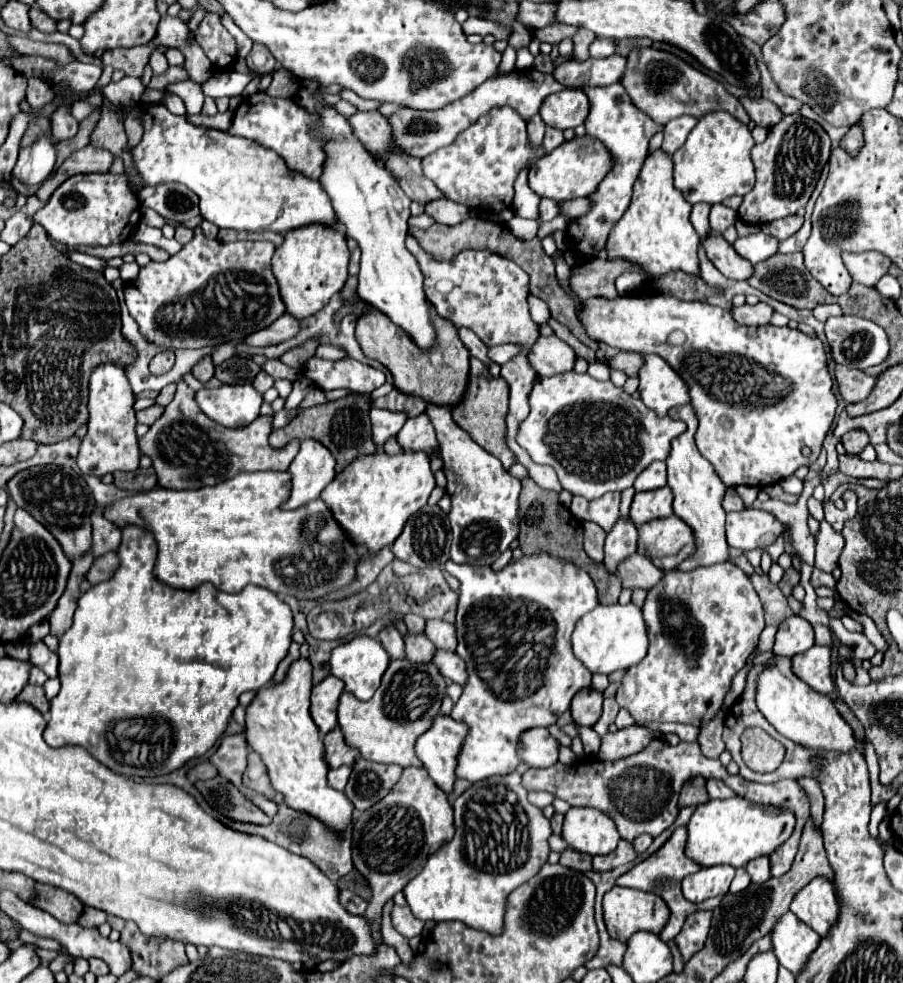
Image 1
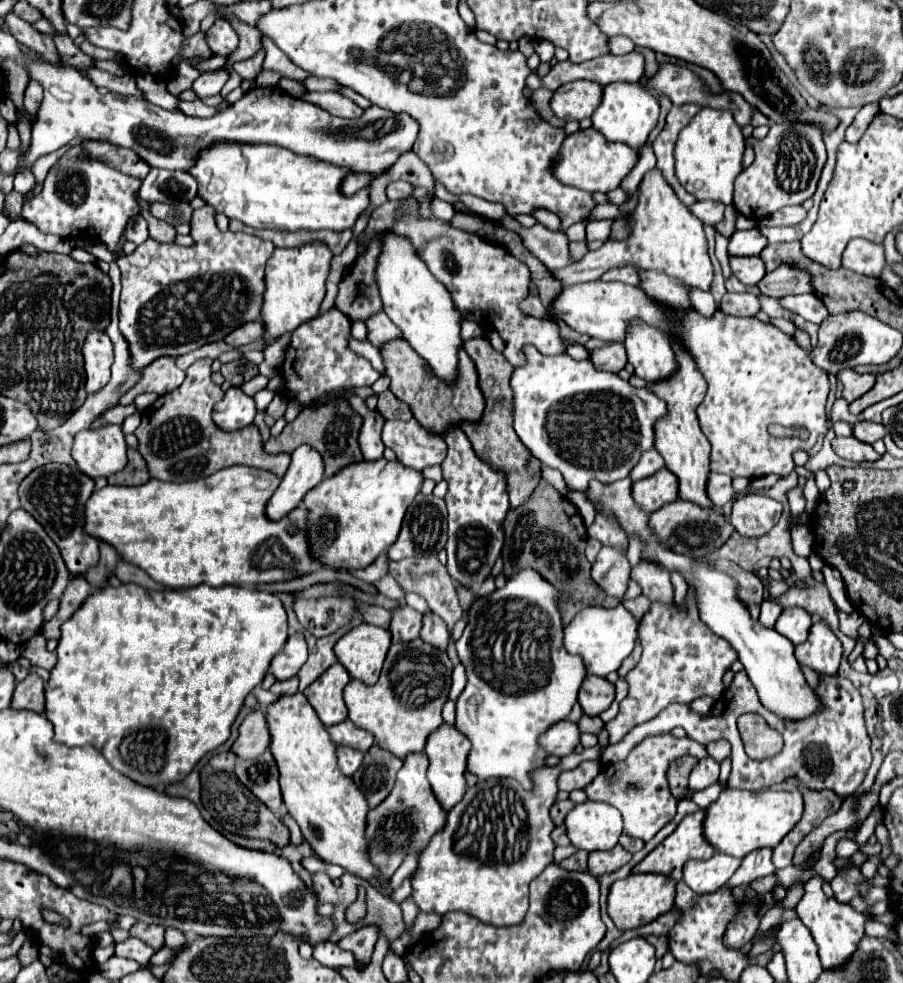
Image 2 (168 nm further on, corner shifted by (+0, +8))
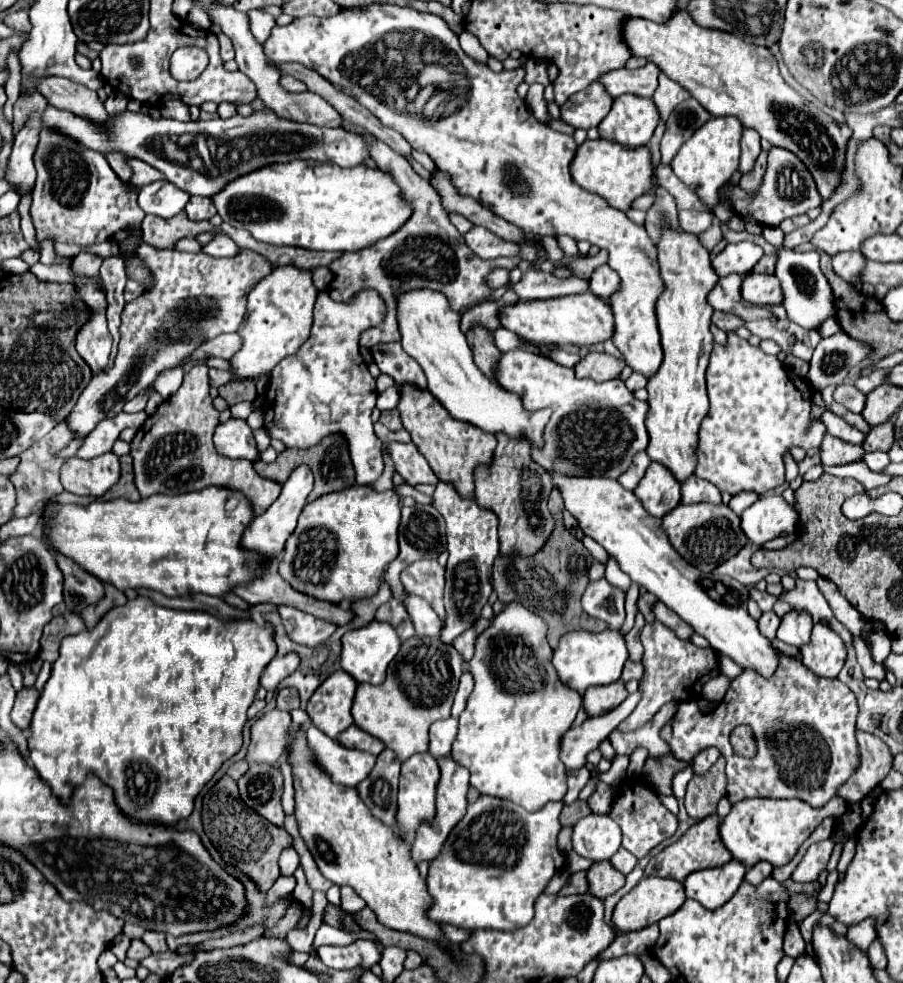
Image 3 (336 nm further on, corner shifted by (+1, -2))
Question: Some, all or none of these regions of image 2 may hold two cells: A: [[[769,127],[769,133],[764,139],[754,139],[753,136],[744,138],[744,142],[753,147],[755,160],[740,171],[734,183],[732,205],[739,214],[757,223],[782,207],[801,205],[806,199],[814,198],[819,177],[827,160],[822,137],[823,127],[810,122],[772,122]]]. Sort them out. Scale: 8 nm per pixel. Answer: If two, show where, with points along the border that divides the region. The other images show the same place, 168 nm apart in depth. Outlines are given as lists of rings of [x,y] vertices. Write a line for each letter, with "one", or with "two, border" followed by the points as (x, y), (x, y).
A: one

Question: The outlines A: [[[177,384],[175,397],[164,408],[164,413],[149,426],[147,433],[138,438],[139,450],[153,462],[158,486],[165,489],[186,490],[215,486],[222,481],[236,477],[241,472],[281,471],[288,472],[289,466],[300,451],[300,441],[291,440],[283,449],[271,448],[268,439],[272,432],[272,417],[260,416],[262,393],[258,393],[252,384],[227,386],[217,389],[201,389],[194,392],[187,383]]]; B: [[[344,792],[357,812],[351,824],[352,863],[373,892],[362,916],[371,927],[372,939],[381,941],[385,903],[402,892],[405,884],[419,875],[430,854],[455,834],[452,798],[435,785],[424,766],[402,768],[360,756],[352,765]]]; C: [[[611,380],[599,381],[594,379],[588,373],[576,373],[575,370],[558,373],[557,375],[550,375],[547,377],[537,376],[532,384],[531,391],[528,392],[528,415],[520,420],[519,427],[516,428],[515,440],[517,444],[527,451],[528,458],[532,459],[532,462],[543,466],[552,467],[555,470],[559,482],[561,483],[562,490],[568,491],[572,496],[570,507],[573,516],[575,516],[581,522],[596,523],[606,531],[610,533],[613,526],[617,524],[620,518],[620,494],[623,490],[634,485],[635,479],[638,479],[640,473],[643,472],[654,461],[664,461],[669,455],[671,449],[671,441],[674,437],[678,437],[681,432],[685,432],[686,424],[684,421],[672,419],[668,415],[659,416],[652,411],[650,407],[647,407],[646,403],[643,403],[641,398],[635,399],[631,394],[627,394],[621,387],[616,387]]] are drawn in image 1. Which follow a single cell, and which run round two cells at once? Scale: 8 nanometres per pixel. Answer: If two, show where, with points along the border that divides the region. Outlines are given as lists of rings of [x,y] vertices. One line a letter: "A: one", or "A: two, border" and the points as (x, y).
A: two, border (195, 393), (194, 397), (198, 406), (210, 418), (222, 426), (239, 428), (259, 416)
B: two, border (403, 768), (398, 779), (387, 794), (370, 807), (357, 813)
C: two, border (620, 493), (618, 491), (610, 491), (591, 499), (580, 495), (572, 496)

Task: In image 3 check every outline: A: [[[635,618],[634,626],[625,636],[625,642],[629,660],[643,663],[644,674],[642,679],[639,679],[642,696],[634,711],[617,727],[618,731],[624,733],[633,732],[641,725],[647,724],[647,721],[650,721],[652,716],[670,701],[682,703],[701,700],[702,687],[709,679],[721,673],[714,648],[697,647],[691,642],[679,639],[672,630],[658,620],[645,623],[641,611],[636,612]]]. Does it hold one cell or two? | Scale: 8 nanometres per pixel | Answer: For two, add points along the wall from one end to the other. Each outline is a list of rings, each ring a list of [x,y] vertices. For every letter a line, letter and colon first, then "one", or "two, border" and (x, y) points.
A: two, border (645, 623), (639, 633), (639, 640), (643, 648), (641, 661)

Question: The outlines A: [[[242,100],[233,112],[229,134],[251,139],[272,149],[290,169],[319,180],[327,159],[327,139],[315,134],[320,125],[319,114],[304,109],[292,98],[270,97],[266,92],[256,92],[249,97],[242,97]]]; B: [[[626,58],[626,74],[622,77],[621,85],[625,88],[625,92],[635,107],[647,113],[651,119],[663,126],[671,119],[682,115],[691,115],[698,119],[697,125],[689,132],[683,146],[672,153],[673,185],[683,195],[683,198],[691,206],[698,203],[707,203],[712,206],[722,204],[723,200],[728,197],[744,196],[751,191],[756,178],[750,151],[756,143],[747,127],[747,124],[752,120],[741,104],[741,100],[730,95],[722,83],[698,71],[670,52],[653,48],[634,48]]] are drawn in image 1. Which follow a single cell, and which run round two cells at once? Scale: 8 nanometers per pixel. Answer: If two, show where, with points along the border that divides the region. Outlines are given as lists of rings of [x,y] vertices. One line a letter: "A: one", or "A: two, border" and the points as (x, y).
A: one
B: two, border (698, 120), (703, 115), (712, 111), (724, 110), (746, 125)

